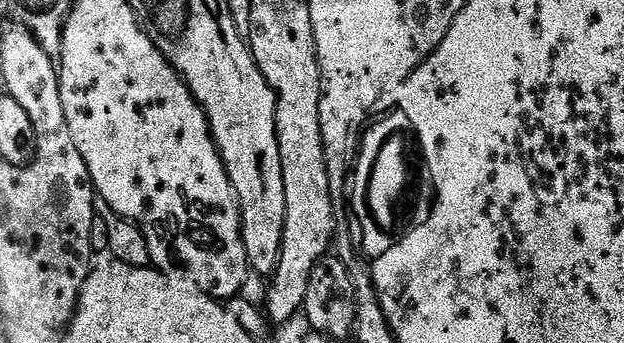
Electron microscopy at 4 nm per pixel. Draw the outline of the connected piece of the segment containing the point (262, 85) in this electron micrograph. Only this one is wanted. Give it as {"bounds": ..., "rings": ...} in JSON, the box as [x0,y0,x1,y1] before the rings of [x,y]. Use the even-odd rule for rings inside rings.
{"bounds":[163,18,287,276],"rings":[[[217,18],[213,26],[221,26],[221,30],[213,30],[209,38],[193,34],[193,38],[201,38],[193,46],[176,38],[166,41],[169,43],[164,43],[163,53],[178,74],[184,76],[189,93],[202,108],[208,107],[208,102],[225,102],[225,110],[208,111],[209,128],[241,201],[241,235],[249,265],[256,273],[258,270],[272,276],[281,260],[287,216],[285,168],[277,135],[277,94],[257,67],[250,43],[244,37],[229,38],[229,19]]]}

